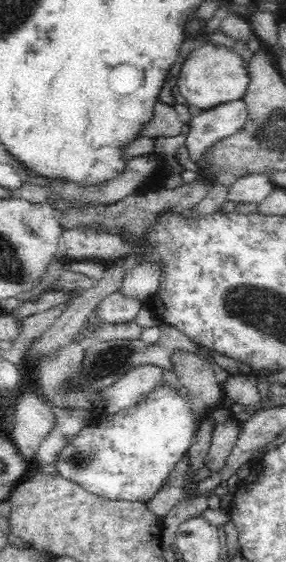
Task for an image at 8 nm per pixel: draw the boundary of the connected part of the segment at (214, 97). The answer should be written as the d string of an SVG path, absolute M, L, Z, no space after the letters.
M210 41L203 46L195 47L188 54L177 80L177 86L192 110L210 108L214 104L228 100L240 100L250 83L250 64L246 64L244 58L233 47L216 46Z

